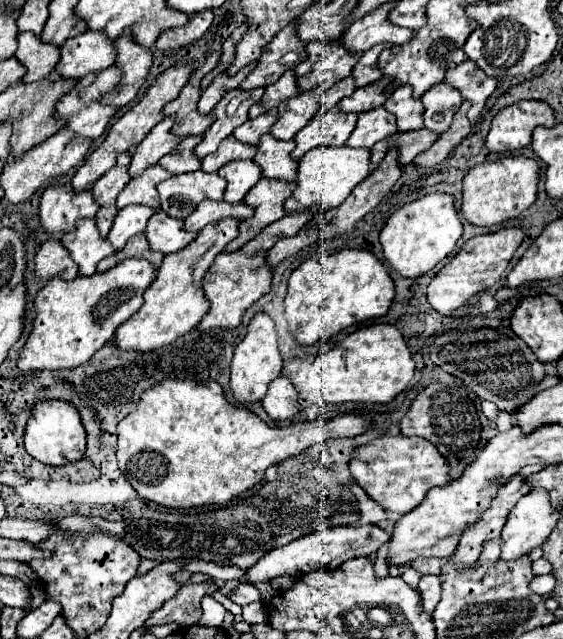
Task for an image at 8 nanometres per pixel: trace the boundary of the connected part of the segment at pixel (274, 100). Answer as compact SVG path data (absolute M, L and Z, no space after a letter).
M287 70L275 84L267 86L265 88L265 94L263 98L251 106L249 110L249 118L257 118L259 114L265 114L265 112L275 112L277 106L289 98L289 96L295 96L299 94L299 88L295 86L295 72L293 70Z

